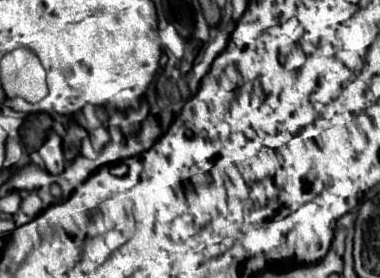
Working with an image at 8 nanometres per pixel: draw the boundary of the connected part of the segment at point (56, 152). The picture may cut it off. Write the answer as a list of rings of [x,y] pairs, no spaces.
[[[50,132],[48,140],[38,150],[48,174],[60,174],[64,170],[64,154],[62,154],[62,138],[56,132]]]

